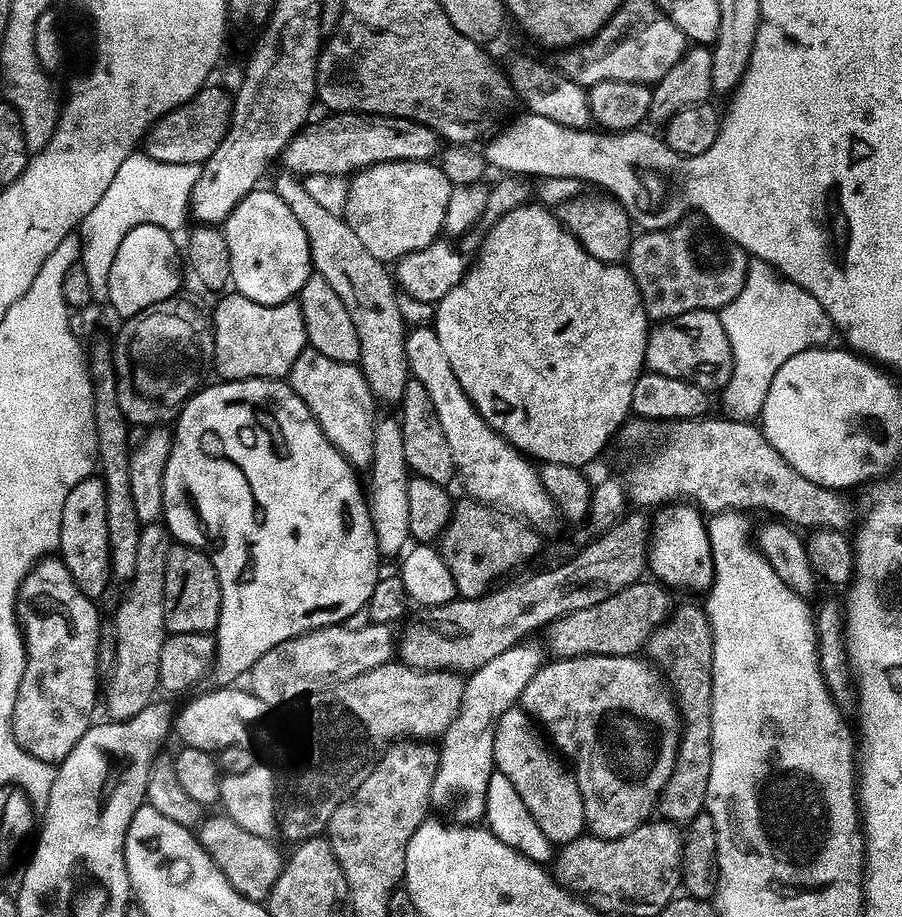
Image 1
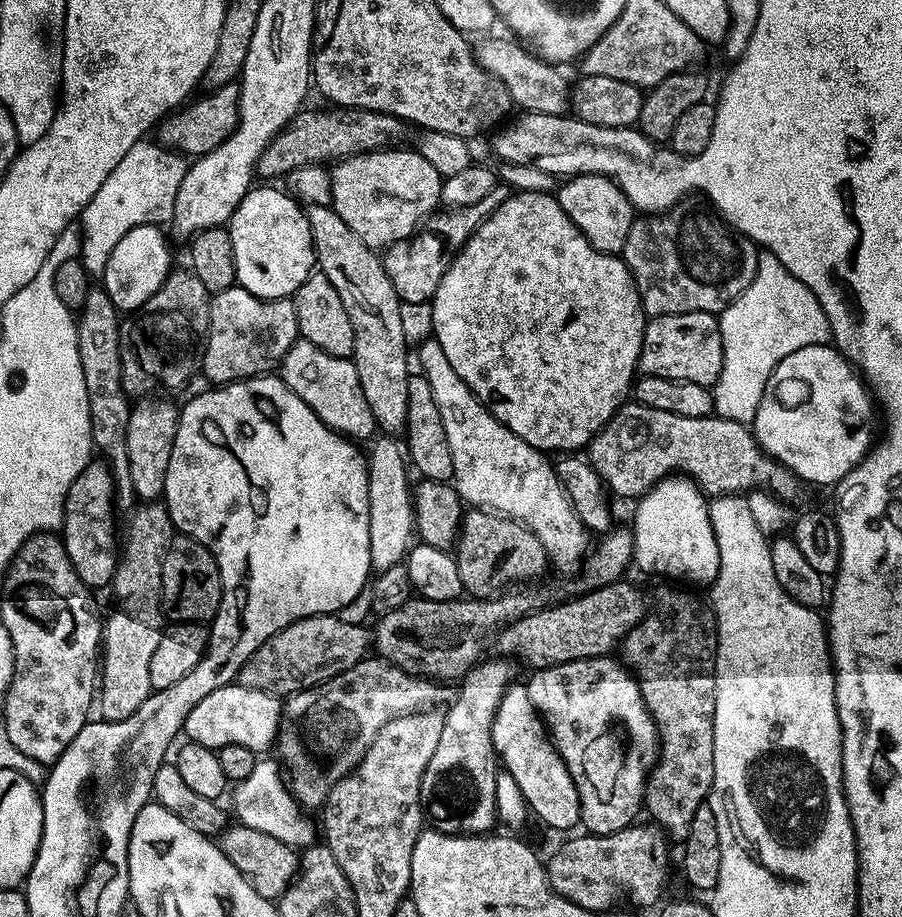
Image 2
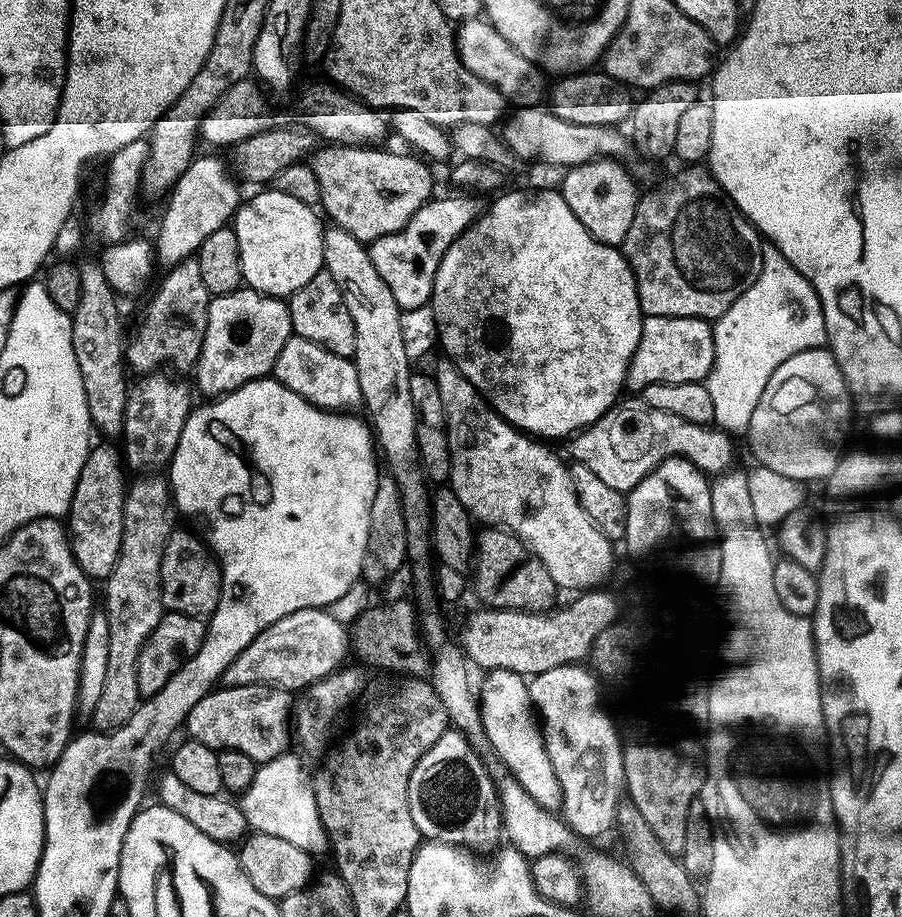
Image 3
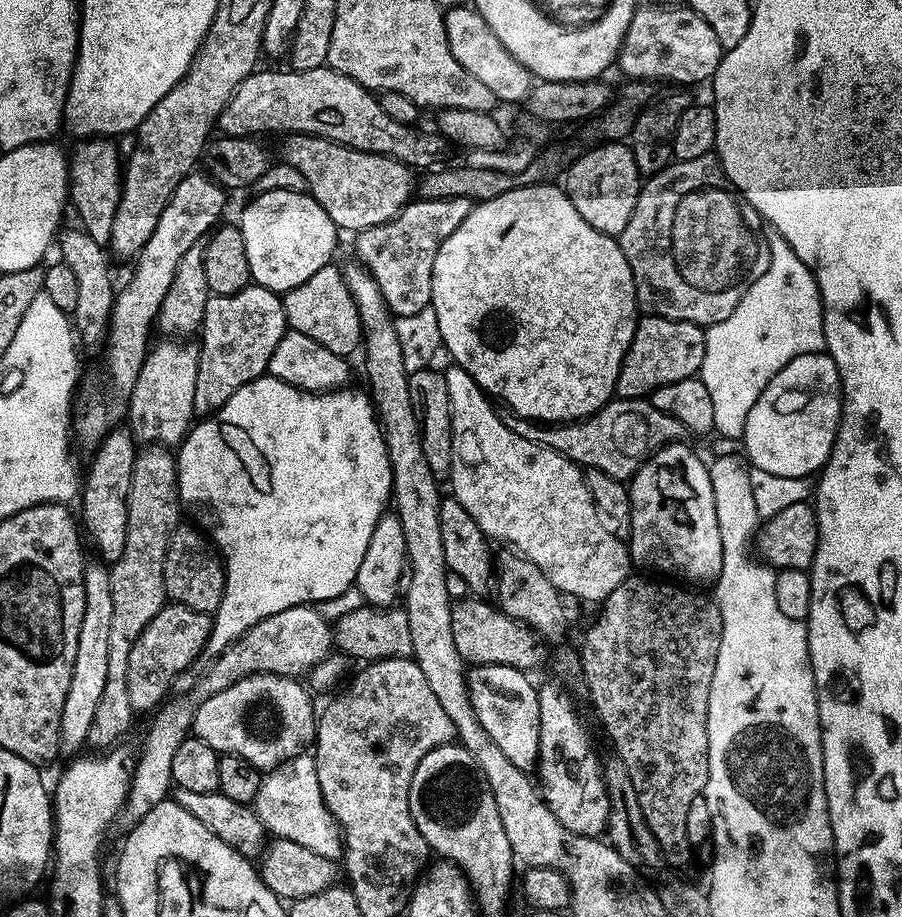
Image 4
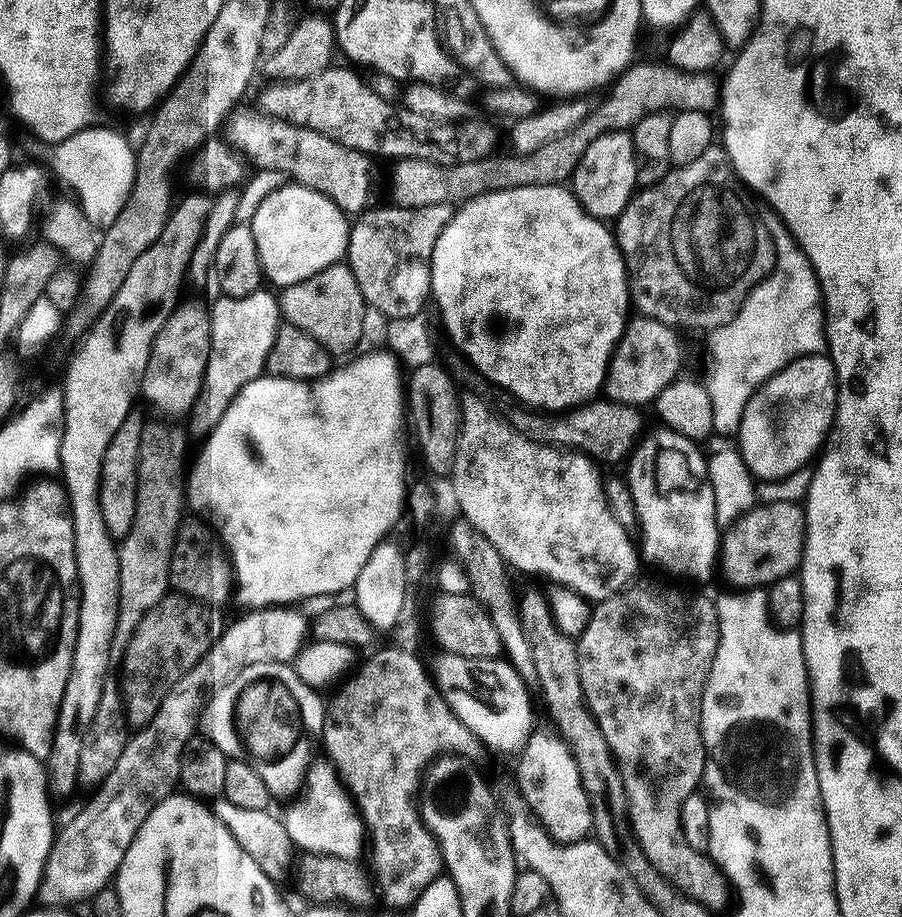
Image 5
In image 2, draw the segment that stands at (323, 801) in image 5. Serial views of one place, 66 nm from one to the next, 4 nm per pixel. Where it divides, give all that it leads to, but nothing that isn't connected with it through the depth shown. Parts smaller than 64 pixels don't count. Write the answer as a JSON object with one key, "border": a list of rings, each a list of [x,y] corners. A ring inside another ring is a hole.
{"border":[[[268,758],[257,759],[254,770],[250,770],[250,778],[235,785],[236,793],[232,796],[232,804],[236,807],[235,819],[250,830],[262,830],[262,834],[270,834],[270,838],[278,838],[278,842],[291,844],[293,849],[303,849],[317,839],[317,829],[316,832],[312,829],[311,822],[304,817],[307,815],[292,799],[279,763],[272,758],[264,759]]]}

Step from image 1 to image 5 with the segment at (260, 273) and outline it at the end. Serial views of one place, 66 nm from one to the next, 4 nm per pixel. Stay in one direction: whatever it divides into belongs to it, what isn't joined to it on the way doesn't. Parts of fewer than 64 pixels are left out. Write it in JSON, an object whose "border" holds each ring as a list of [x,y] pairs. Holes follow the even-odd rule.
{"border":[[[289,182],[274,190],[274,194],[270,194],[270,198],[258,206],[250,223],[254,242],[258,242],[258,258],[267,283],[277,284],[280,290],[289,288],[294,282],[302,282],[302,278],[310,278],[310,274],[318,274],[318,270],[326,266],[341,263],[348,251],[349,217],[333,200],[307,188],[305,184]]]}

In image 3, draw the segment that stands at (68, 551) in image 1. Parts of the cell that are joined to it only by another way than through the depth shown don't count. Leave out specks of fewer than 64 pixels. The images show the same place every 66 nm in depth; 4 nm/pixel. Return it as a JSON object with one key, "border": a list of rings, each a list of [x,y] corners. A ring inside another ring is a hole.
{"border":[[[100,442],[91,449],[82,466],[82,474],[78,474],[78,486],[74,486],[74,498],[66,517],[68,538],[72,542],[72,553],[78,562],[78,566],[93,582],[107,581],[109,574],[114,570],[114,562],[118,562],[118,554],[122,546],[122,534],[124,533],[124,497],[126,495],[126,480],[124,484],[124,472],[126,465],[121,453],[111,448],[111,443]]]}

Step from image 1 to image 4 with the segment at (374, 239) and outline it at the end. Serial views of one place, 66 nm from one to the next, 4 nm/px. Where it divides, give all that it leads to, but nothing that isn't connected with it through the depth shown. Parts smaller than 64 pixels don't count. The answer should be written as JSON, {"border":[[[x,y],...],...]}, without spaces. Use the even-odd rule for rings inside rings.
{"border":[[[292,134],[284,144],[283,163],[294,166],[306,178],[308,192],[330,214],[337,229],[359,234],[370,226],[390,222],[414,196],[413,169],[393,156],[363,152],[336,144],[324,136]]]}

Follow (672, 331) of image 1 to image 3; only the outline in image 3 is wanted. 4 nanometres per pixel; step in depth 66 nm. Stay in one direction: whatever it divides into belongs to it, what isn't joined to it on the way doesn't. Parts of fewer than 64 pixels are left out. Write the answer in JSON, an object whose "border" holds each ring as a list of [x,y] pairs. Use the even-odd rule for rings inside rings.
{"border":[[[645,316],[638,350],[634,350],[634,358],[630,358],[624,386],[629,393],[643,394],[646,386],[654,386],[654,382],[704,382],[713,366],[714,334],[709,321],[677,316]]]}

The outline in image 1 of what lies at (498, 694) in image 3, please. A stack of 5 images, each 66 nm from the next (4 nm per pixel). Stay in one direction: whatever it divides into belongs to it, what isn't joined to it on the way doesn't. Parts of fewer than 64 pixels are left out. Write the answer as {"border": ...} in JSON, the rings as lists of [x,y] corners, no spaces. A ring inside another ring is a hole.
{"border":[[[508,708],[502,718],[496,720],[492,751],[494,768],[510,780],[543,833],[553,844],[562,846],[576,840],[585,831],[584,799],[576,784],[575,775],[560,765],[561,757],[545,743],[542,736],[540,741],[539,735],[541,733],[534,727],[532,717],[523,708]]]}

